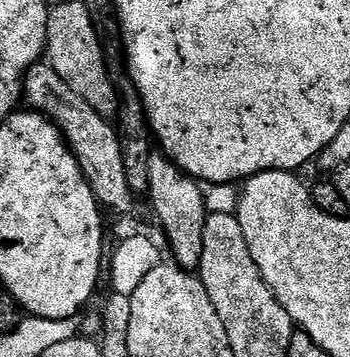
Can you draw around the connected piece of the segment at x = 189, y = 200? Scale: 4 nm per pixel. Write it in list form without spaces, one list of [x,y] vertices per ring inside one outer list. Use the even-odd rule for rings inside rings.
[[[154,152],[148,157],[147,176],[149,188],[147,197],[153,201],[157,218],[165,229],[165,238],[169,241],[172,261],[183,270],[196,271],[203,256],[203,228],[207,224],[210,212],[205,206],[205,190],[202,183],[178,168],[164,152]]]

